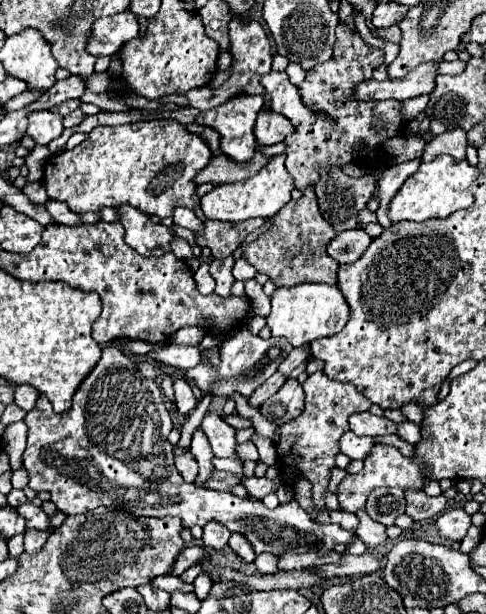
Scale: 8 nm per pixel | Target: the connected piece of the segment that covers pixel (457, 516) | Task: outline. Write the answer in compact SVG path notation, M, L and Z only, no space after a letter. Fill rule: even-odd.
M452 508L438 516L436 528L450 540L462 540L470 528L470 516L464 512L464 508Z

